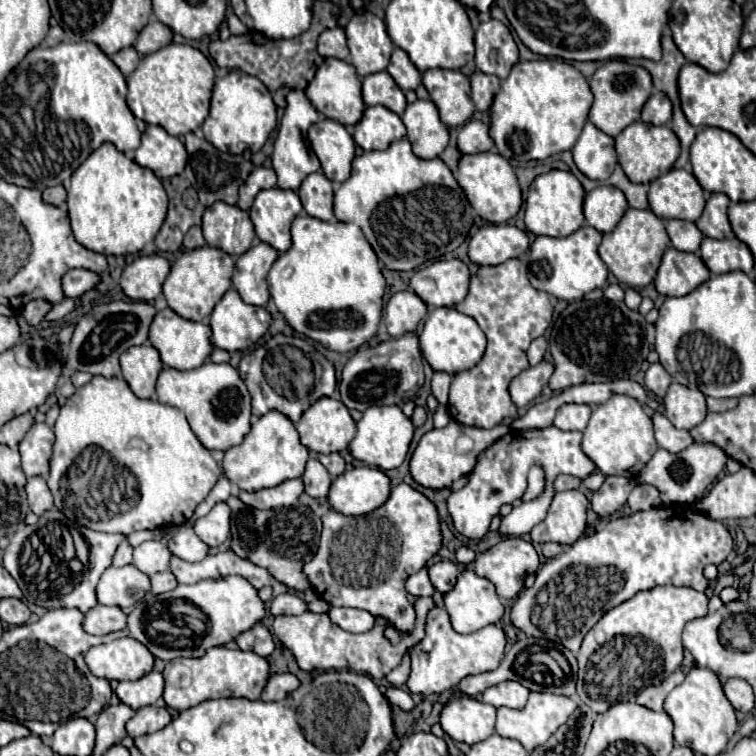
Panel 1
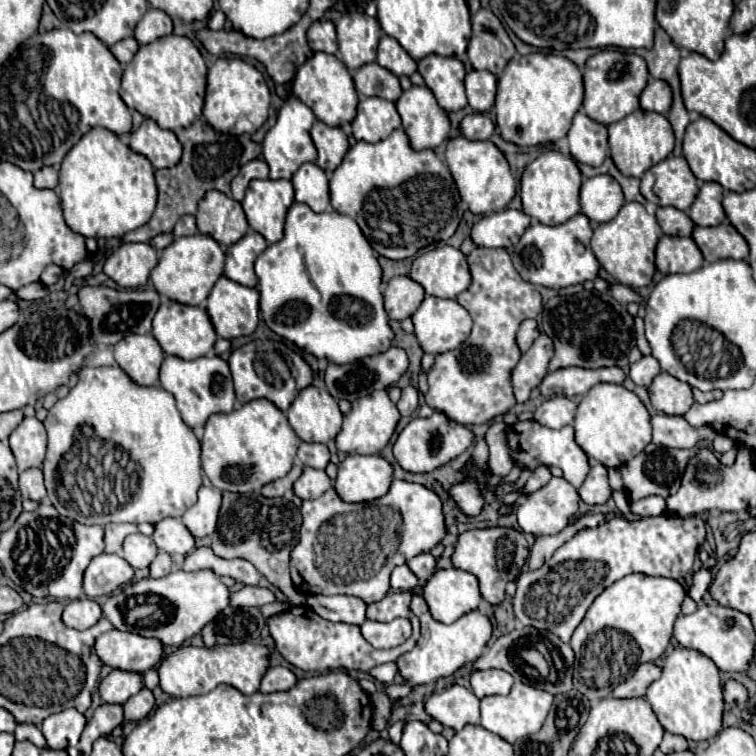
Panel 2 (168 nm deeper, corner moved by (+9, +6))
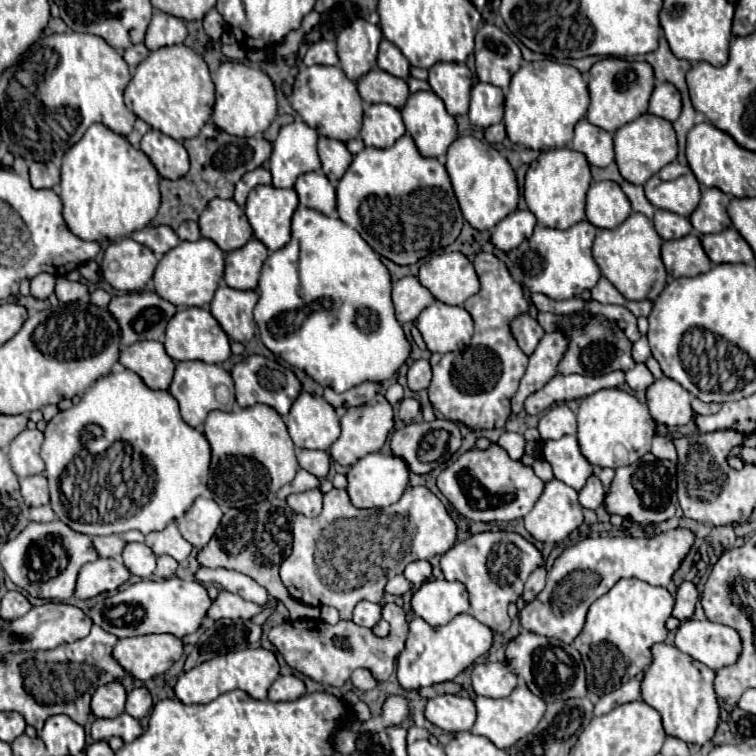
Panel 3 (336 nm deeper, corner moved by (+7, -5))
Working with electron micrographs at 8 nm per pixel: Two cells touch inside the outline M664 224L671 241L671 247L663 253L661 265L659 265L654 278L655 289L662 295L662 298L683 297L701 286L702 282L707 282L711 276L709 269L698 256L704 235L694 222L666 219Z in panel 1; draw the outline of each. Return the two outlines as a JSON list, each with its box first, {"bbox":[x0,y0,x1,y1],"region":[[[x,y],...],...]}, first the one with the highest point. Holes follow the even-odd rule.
[{"bbox":[664,219,704,253],"region":[[[666,219],[664,221],[671,247],[681,252],[698,253],[704,235],[696,223],[685,220]]]},{"bbox":[654,247,711,298],"region":[[[669,247],[663,253],[654,278],[656,291],[662,298],[683,297],[707,282],[711,274],[698,253],[681,252]]]}]

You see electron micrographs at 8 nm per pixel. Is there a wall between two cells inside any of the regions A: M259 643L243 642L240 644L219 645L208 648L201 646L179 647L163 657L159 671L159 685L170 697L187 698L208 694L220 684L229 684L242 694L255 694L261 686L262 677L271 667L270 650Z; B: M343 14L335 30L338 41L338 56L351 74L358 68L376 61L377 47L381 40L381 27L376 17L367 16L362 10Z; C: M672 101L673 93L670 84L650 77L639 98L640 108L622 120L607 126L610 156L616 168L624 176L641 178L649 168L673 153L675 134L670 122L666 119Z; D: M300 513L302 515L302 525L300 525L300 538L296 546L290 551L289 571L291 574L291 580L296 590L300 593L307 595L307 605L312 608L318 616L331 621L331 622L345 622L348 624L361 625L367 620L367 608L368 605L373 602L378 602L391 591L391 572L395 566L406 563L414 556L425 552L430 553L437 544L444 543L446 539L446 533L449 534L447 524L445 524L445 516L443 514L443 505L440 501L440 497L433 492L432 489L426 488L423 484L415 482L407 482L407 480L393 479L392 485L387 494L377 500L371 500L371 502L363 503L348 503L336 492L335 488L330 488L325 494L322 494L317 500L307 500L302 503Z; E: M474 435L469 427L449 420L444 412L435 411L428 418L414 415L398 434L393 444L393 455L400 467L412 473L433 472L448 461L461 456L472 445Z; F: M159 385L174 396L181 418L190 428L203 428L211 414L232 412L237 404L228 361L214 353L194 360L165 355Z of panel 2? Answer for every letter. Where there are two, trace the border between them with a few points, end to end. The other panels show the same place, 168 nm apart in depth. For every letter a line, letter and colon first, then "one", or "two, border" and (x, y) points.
A: one
B: one
C: two, border (640, 108), (657, 111), (665, 115)
D: two, border (307, 595), (319, 593), (357, 595), (367, 605)
E: one
F: one

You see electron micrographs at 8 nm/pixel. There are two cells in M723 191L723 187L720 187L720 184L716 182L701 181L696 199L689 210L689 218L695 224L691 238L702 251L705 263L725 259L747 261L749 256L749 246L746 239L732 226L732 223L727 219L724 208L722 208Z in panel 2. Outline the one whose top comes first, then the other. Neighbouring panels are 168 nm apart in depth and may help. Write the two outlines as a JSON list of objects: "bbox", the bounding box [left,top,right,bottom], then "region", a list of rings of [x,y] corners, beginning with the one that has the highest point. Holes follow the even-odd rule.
[{"bbox":[689,182,727,226],"region":[[[716,182],[699,183],[699,191],[689,210],[689,218],[695,226],[718,226],[727,221],[727,214],[722,208],[723,187]]]},{"bbox":[691,220,749,263],"region":[[[729,220],[718,226],[695,226],[691,238],[702,251],[705,263],[725,259],[747,261],[749,256],[746,239],[732,226]]]}]

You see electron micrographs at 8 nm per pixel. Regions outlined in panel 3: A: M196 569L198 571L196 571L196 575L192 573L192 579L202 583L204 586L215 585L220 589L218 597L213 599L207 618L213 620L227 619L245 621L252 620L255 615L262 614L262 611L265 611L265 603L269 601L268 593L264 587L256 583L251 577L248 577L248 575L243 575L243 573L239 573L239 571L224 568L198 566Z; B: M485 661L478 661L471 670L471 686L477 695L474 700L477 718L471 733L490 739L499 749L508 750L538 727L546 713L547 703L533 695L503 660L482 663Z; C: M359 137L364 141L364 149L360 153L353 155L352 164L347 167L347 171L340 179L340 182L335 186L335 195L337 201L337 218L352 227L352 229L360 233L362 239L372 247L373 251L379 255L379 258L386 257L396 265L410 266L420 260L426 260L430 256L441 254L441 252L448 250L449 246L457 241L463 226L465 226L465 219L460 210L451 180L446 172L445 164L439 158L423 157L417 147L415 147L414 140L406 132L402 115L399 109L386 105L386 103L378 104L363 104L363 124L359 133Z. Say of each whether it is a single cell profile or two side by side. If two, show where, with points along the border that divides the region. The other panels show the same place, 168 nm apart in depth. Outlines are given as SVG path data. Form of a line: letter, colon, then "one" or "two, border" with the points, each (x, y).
A: two, border (220, 589), (229, 590), (264, 606)
B: two, border (520, 681), (505, 697), (490, 698), (477, 696)
C: two, border (406, 133), (385, 148), (365, 146)

